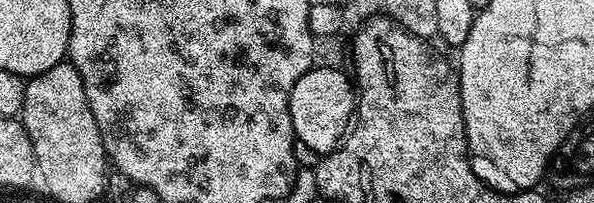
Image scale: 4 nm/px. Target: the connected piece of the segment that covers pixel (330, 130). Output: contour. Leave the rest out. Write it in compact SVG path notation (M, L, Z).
M315 65L311 70L306 71L293 85L291 96L289 97L289 117L295 130L295 138L300 144L303 143L311 151L316 151L316 156L322 157L330 155L336 147L342 144L349 128L353 123L353 116L357 111L357 91L352 80L343 71L338 71L335 65Z

